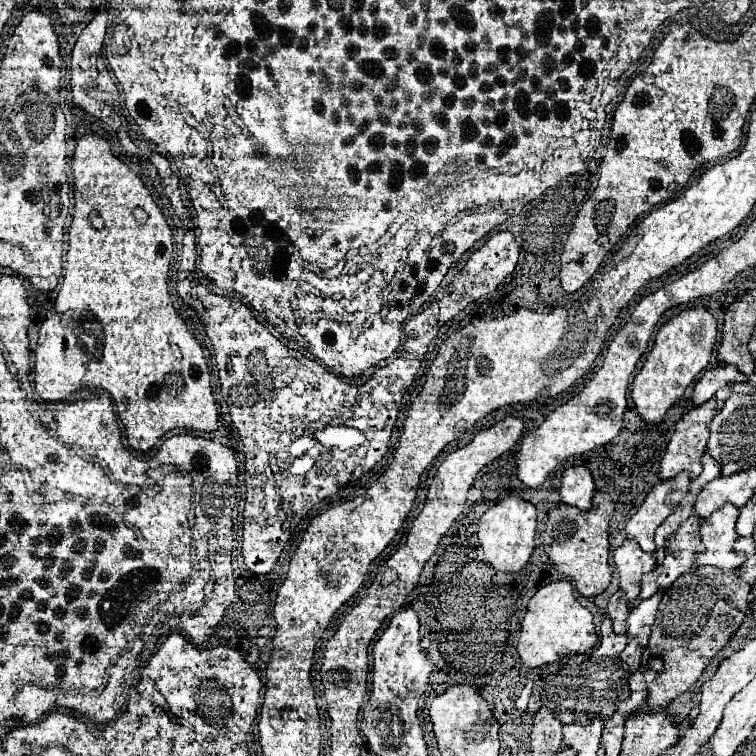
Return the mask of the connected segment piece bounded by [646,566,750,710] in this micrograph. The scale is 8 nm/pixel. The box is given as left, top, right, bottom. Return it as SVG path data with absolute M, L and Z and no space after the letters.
M704 566L702 570L688 570L674 582L674 586L670 586L670 590L666 590L656 620L652 624L652 634L646 648L646 658L660 658L664 662L662 674L650 684L648 690L646 706L650 710L668 706L674 698L684 694L700 678L708 662L732 640L732 636L744 624L748 610L748 594L750 594L750 586L742 586L742 582L738 582L738 570L722 572L722 570L710 570L710 566Z

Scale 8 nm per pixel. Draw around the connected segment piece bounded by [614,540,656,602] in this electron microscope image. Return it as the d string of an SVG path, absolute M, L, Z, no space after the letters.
M626 540L620 548L614 550L614 564L620 574L620 590L624 592L624 600L630 602L640 594L640 578L650 572L656 564L652 554L640 550L636 542Z

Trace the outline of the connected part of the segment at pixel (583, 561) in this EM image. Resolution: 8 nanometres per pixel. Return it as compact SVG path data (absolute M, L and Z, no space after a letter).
M598 492L594 496L594 506L590 512L582 512L578 508L558 504L548 514L546 530L544 530L544 550L552 562L552 566L562 572L566 578L572 578L576 590L582 596L596 596L604 592L612 580L612 572L608 568L608 522L614 512L614 502L608 494Z

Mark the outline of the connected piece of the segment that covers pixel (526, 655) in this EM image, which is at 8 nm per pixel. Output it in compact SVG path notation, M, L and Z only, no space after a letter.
M556 580L542 586L530 600L528 612L524 614L520 636L518 636L518 658L524 666L536 668L558 662L566 654L584 654L598 642L592 614L576 600L574 586L570 580Z

